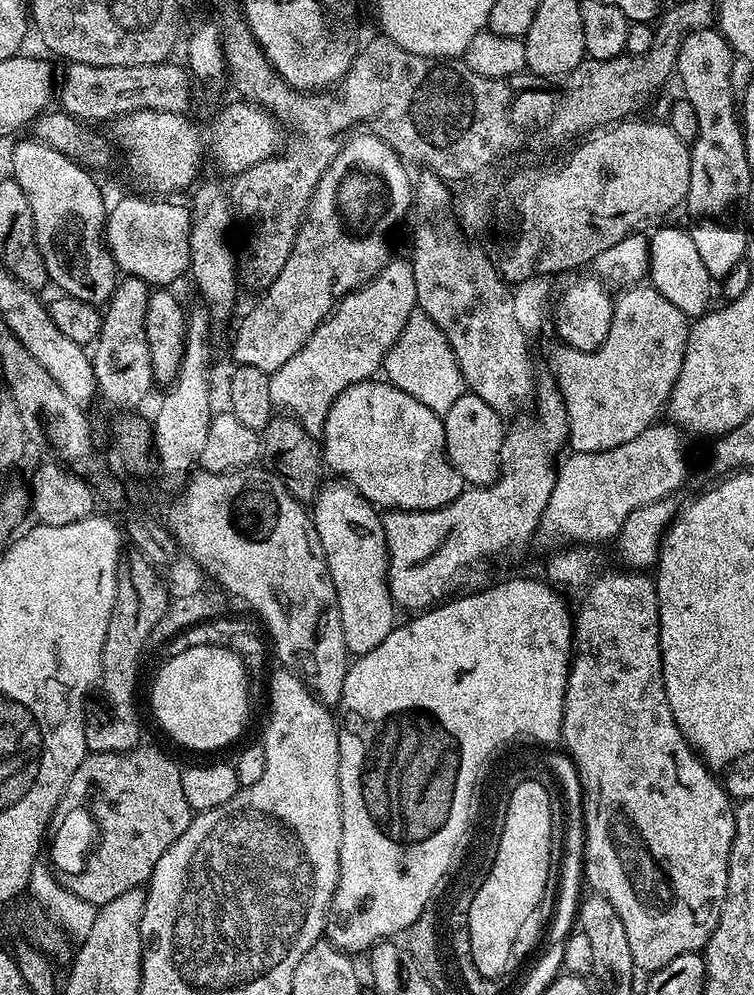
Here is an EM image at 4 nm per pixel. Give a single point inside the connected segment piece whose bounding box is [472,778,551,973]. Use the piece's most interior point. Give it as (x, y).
(510, 900)

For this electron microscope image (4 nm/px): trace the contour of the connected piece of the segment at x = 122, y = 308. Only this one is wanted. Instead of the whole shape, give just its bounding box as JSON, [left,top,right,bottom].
[90,276,154,410]

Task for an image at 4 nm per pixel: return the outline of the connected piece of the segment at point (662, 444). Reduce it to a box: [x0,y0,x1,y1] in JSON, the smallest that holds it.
[540,422,688,546]

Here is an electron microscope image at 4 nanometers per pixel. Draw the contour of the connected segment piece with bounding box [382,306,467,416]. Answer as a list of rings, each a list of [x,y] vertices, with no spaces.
[[[415,307],[408,316],[399,338],[387,352],[382,365],[387,381],[396,388],[406,391],[417,398],[424,406],[443,416],[450,410],[458,398],[464,396],[467,384],[462,378],[460,367],[454,358],[452,347],[446,336],[439,330],[438,324],[424,310]]]

